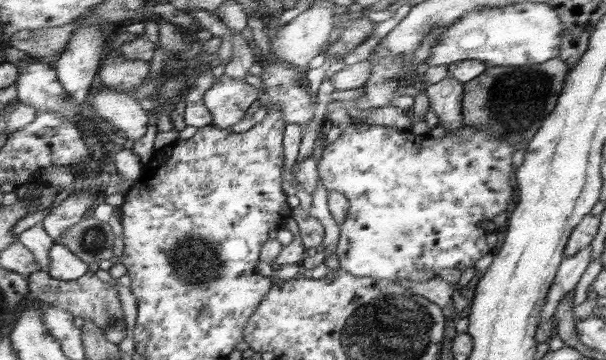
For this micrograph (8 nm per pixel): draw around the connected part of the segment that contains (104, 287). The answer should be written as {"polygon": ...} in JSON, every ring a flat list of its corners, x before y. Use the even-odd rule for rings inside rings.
{"polygon":[[90,268,82,277,75,280,54,279,49,272,36,270,29,275,29,291,42,302,60,307,64,311,72,313,74,317,81,317,100,327,105,336,115,344,126,337,126,321,124,321,124,311,122,303,118,299,118,291,98,279,94,274,94,268]]}

